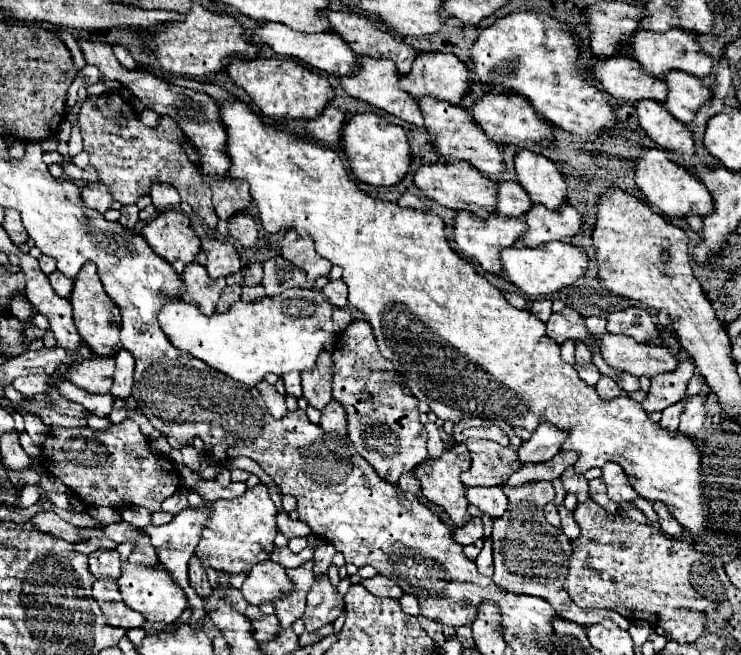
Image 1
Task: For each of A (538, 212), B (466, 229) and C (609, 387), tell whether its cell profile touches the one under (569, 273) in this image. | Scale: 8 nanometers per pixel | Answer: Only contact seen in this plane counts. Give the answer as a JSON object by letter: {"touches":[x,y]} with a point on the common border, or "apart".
{"A":{"touches":[544,243]},"B":{"touches":[500,257]},"C":"apart"}

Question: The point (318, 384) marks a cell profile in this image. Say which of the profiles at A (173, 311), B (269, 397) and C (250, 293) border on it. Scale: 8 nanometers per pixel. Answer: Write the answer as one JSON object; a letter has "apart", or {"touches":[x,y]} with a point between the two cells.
{"A":{"touches":[314,363]},"B":"apart","C":"apart"}

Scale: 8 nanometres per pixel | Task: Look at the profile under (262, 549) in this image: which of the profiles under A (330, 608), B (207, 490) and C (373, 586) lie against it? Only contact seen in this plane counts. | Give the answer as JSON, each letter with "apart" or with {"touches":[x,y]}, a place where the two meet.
{"A":"apart","B":{"touches":[229,498]},"C":"apart"}

